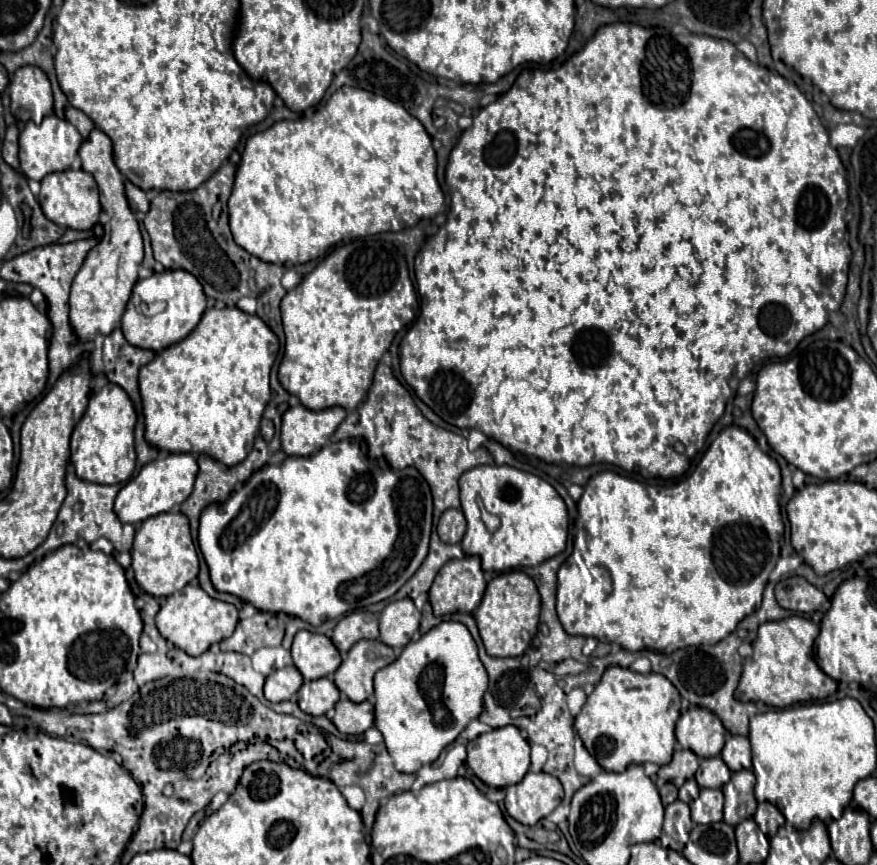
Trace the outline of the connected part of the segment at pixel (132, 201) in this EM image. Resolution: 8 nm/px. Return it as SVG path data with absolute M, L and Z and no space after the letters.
M125 181L125 189L127 189L127 199L129 199L129 205L139 211L139 213L147 213L149 209L149 201L145 197L145 191L141 191L139 187L135 187L131 181Z

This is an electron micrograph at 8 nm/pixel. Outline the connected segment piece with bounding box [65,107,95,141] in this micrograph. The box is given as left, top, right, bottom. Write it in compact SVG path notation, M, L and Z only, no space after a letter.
M67 107L65 109L65 117L67 117L67 121L71 121L79 129L79 133L83 135L83 139L87 141L87 137L91 135L91 129L95 129L93 121L83 111L79 111L75 107Z

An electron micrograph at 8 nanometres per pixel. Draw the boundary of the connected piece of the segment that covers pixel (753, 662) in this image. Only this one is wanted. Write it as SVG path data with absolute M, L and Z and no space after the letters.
M791 615L781 621L767 621L753 641L753 655L743 663L741 683L735 691L739 701L763 701L771 707L791 707L805 701L821 701L837 691L837 681L827 677L815 663L815 637L819 627L811 619Z

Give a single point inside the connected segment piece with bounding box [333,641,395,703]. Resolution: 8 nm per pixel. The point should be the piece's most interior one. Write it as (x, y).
(354, 678)

